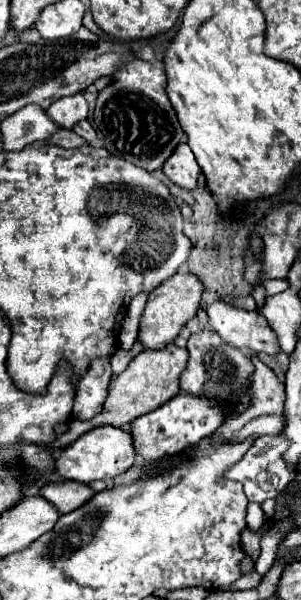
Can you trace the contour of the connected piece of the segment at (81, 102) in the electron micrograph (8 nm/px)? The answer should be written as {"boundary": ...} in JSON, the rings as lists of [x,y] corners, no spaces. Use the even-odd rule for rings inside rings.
{"boundary":[[[74,94],[68,98],[56,100],[46,112],[58,126],[64,126],[66,130],[70,130],[76,122],[88,116],[88,102],[84,94]]]}

